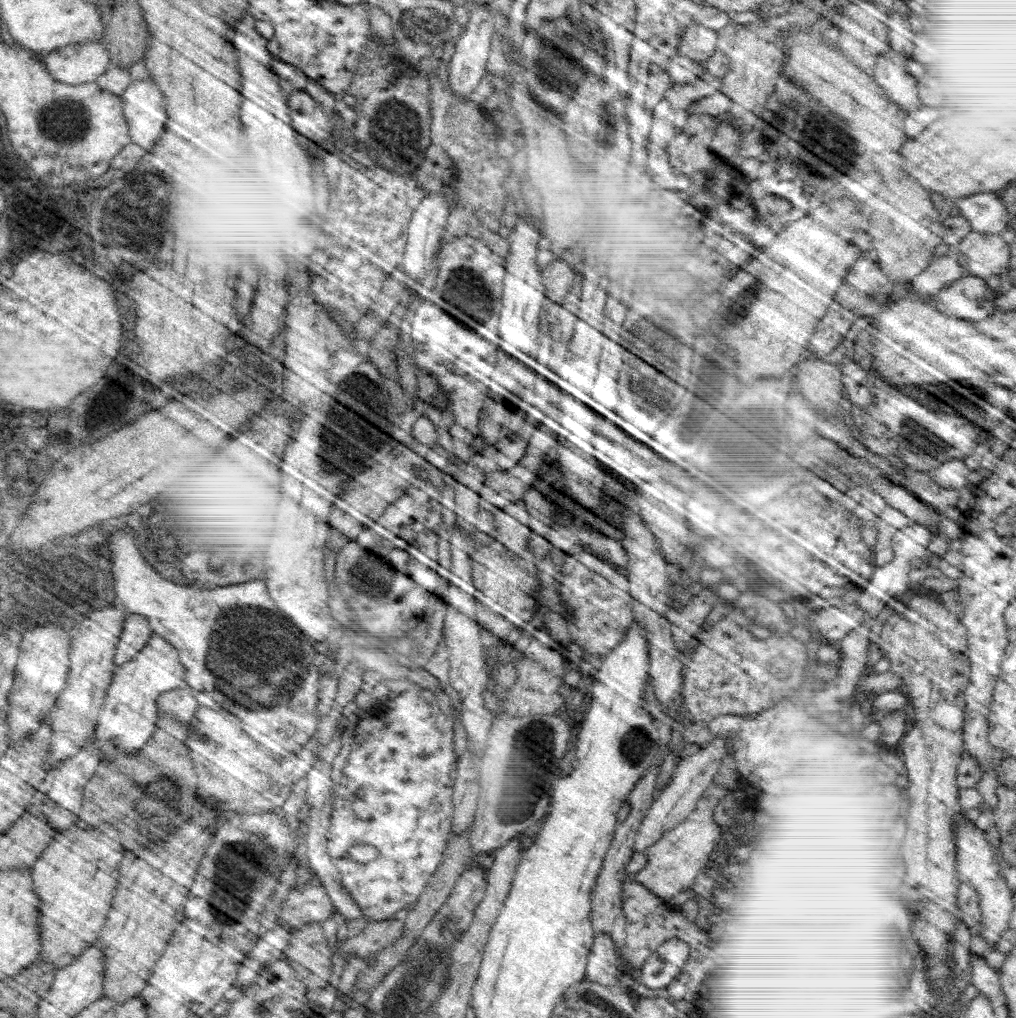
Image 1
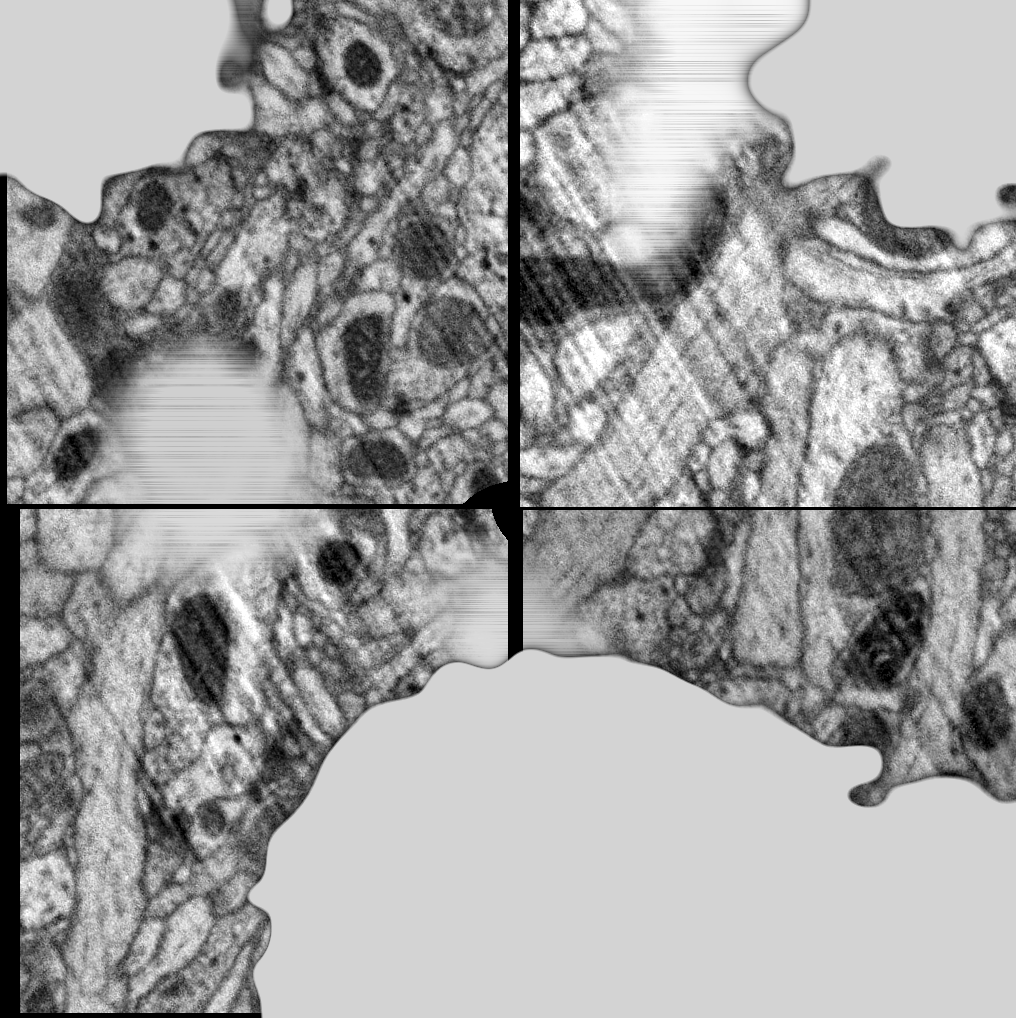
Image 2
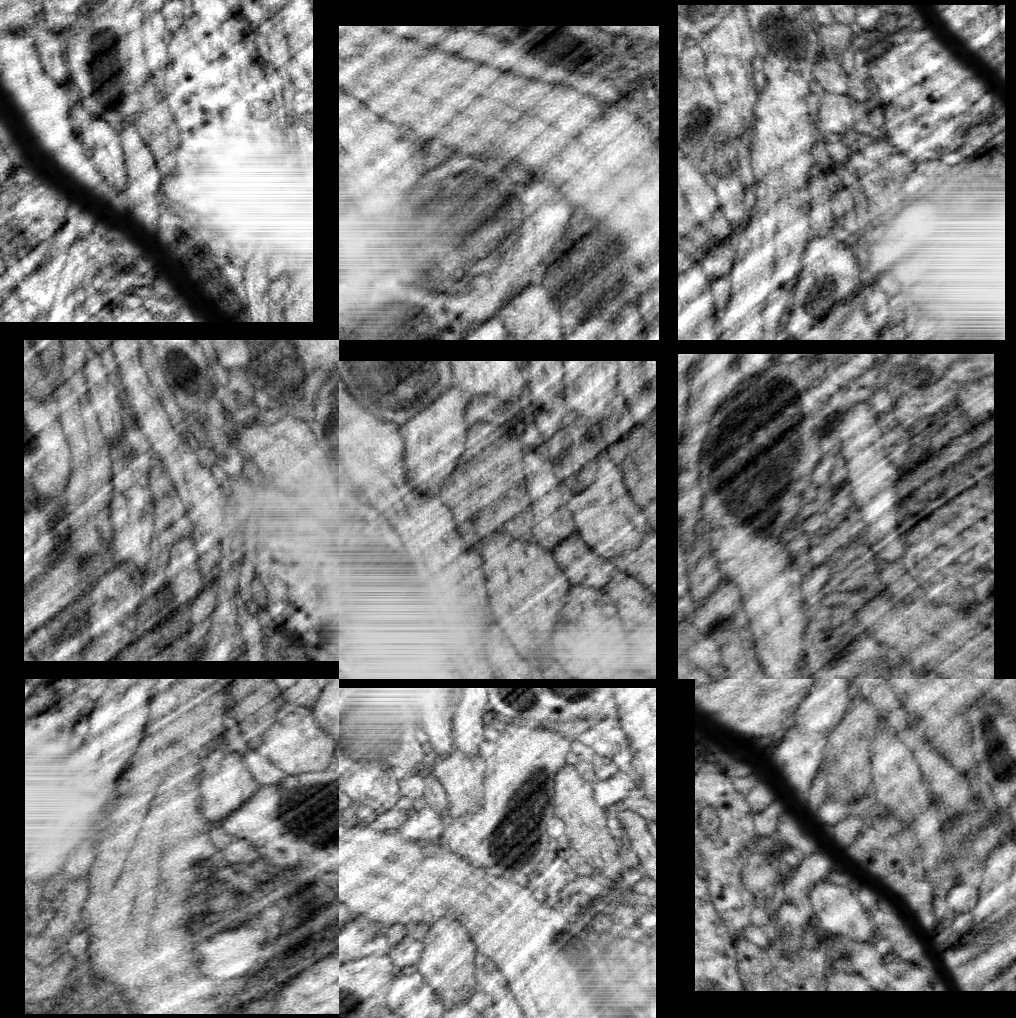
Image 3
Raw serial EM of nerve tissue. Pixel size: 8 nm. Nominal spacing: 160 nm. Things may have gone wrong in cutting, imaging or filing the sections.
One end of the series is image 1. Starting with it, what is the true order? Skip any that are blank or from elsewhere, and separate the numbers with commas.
1, 3, 2

